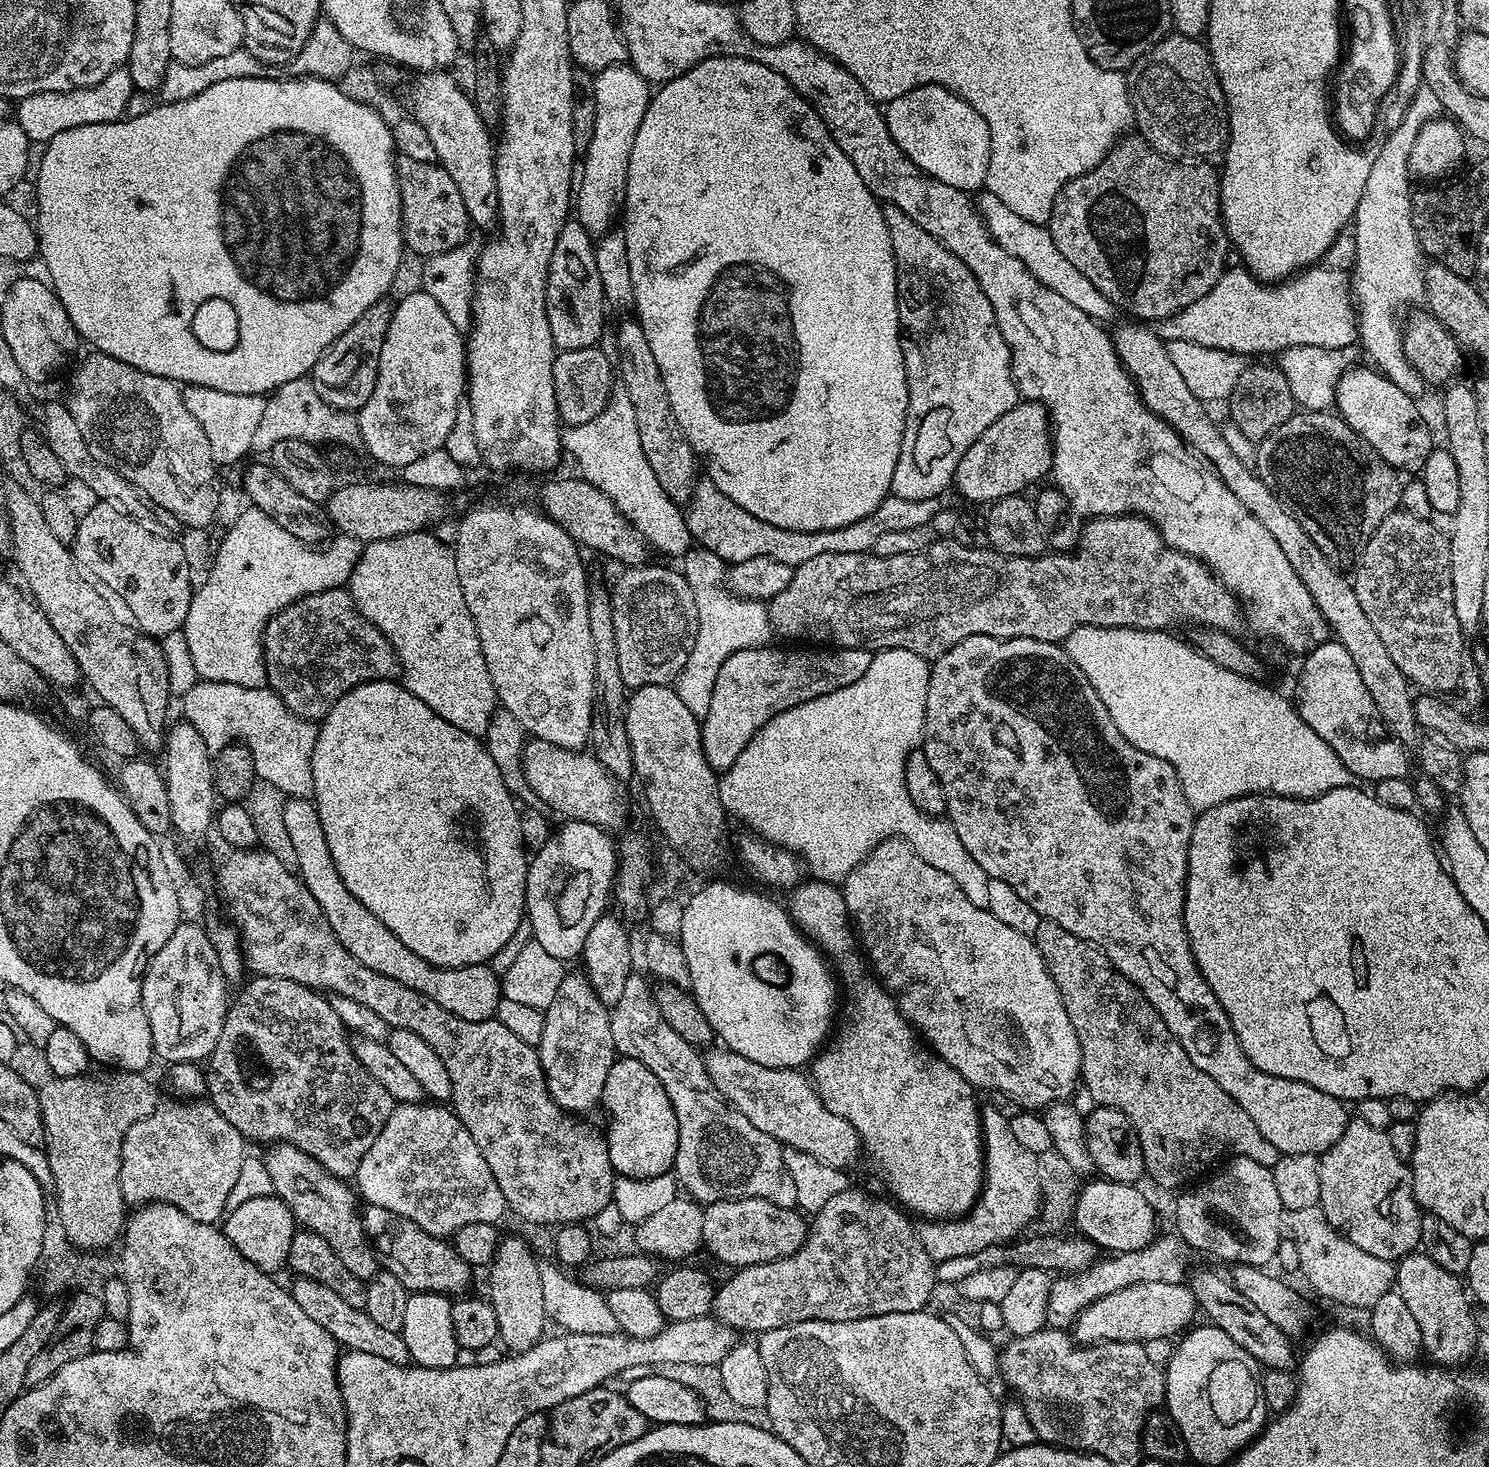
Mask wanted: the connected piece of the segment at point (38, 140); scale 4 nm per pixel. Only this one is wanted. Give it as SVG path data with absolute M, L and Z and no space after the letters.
M127 67L115 68L102 82L93 88L85 89L81 94L72 92L43 92L30 94L16 105L14 119L33 144L44 146L55 135L71 133L73 130L87 130L91 123L114 123L128 111L134 89Z

